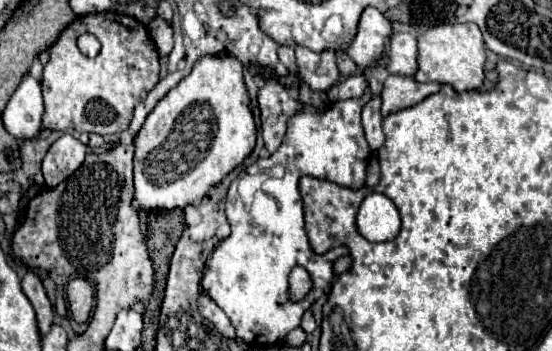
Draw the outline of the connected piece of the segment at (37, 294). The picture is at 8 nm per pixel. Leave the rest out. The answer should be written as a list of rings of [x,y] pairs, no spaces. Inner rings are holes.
[[[28,272],[28,274],[22,278],[22,290],[24,290],[24,294],[28,296],[28,300],[32,302],[34,310],[36,310],[40,334],[46,334],[46,330],[50,330],[50,326],[52,326],[54,312],[52,312],[52,304],[50,304],[50,300],[48,300],[46,292],[44,292],[44,286],[42,286],[40,278],[38,278],[34,272]]]

